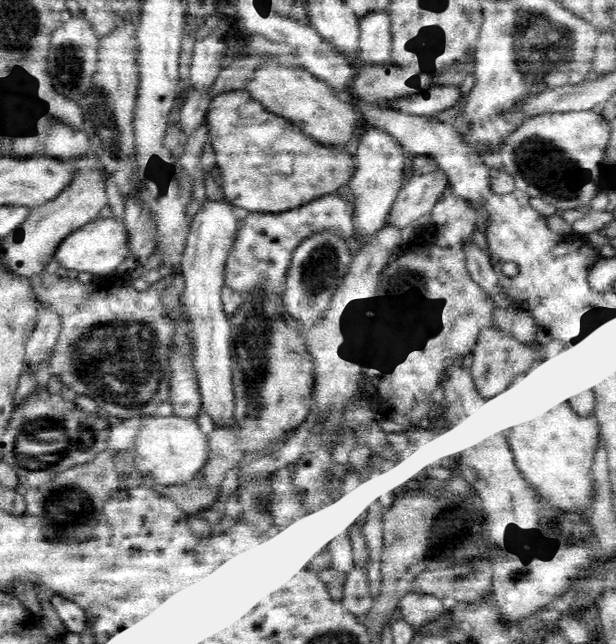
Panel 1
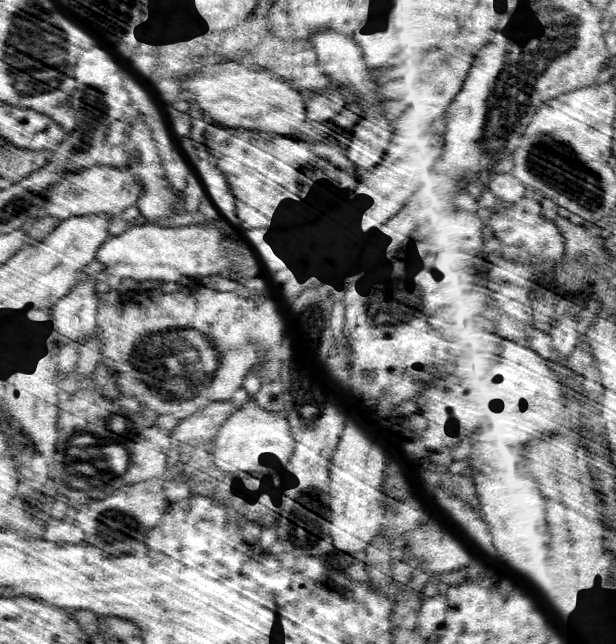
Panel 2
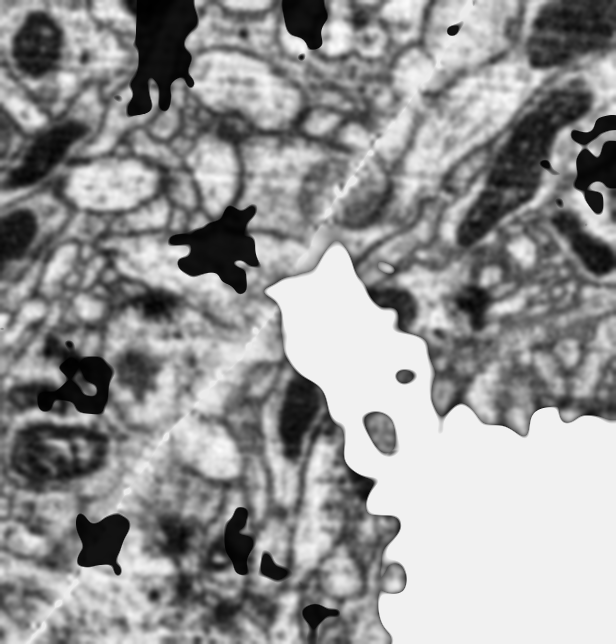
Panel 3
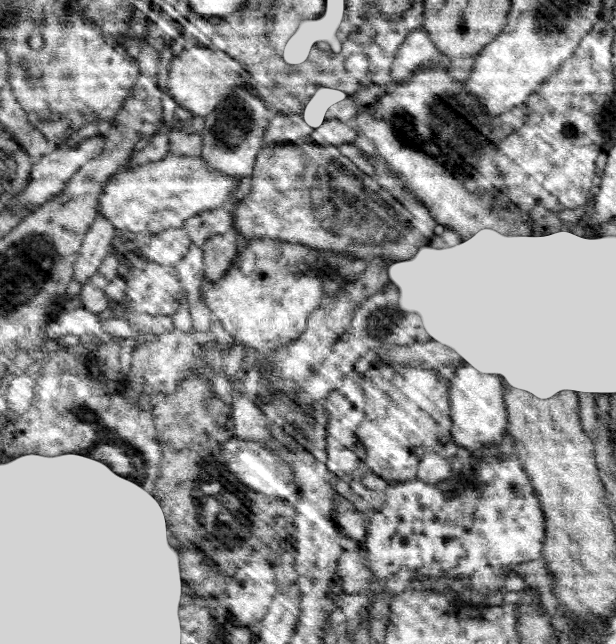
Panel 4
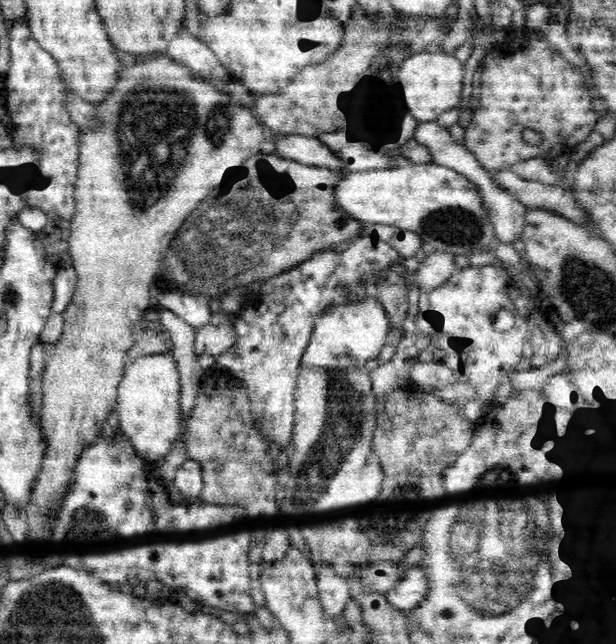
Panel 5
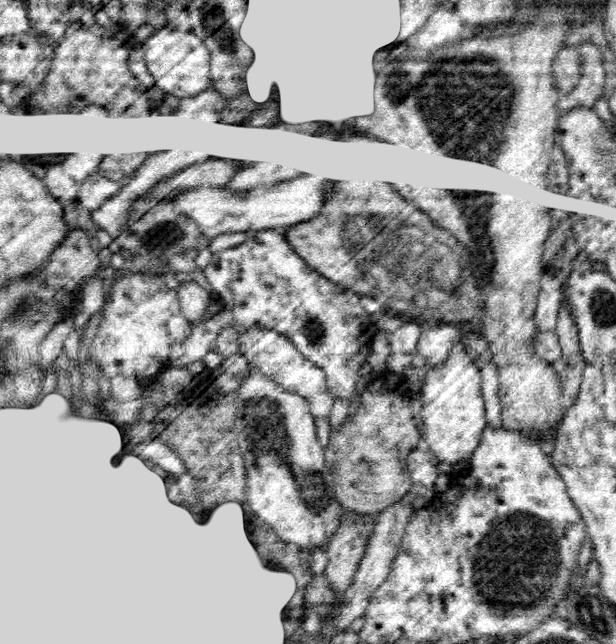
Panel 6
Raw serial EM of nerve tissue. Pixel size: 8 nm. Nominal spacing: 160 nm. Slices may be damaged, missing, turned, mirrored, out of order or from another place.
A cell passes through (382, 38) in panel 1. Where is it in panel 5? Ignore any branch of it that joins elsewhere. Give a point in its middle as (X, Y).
(187, 51)

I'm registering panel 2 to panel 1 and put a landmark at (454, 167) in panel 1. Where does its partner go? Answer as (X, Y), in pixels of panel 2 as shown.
(443, 154)

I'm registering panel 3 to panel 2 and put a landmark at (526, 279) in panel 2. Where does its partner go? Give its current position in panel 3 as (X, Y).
(523, 322)

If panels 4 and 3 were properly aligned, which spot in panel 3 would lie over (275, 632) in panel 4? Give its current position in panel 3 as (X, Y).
(238, 622)

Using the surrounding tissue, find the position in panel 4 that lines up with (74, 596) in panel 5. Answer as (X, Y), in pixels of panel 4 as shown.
(540, 620)

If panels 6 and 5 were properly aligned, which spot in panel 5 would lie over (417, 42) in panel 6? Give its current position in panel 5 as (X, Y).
(200, 63)

